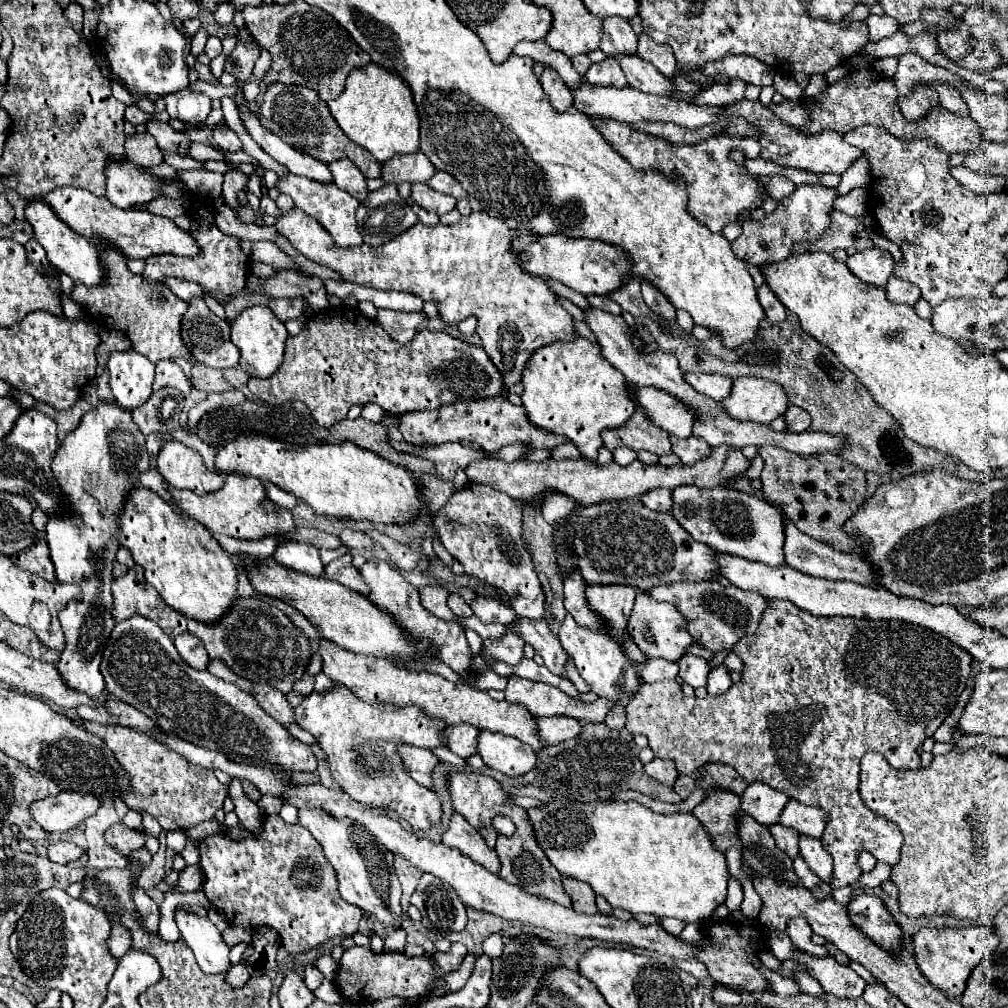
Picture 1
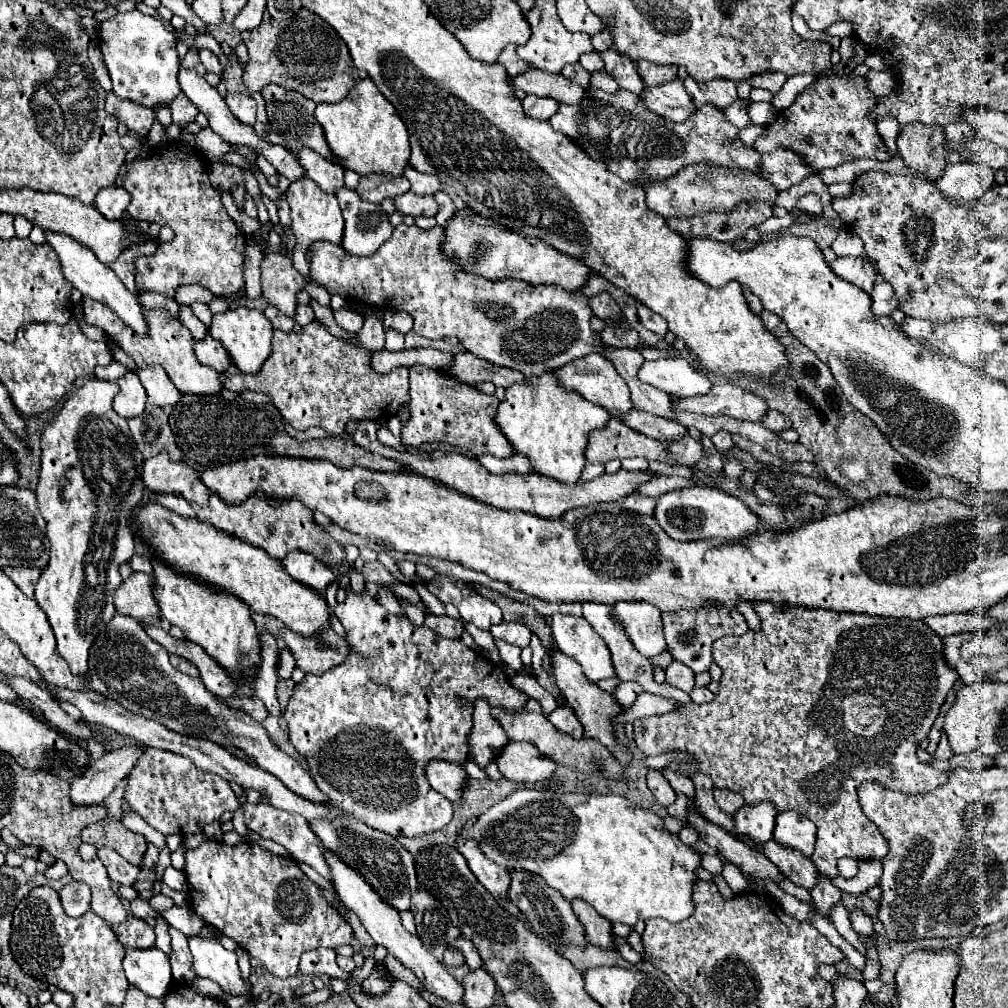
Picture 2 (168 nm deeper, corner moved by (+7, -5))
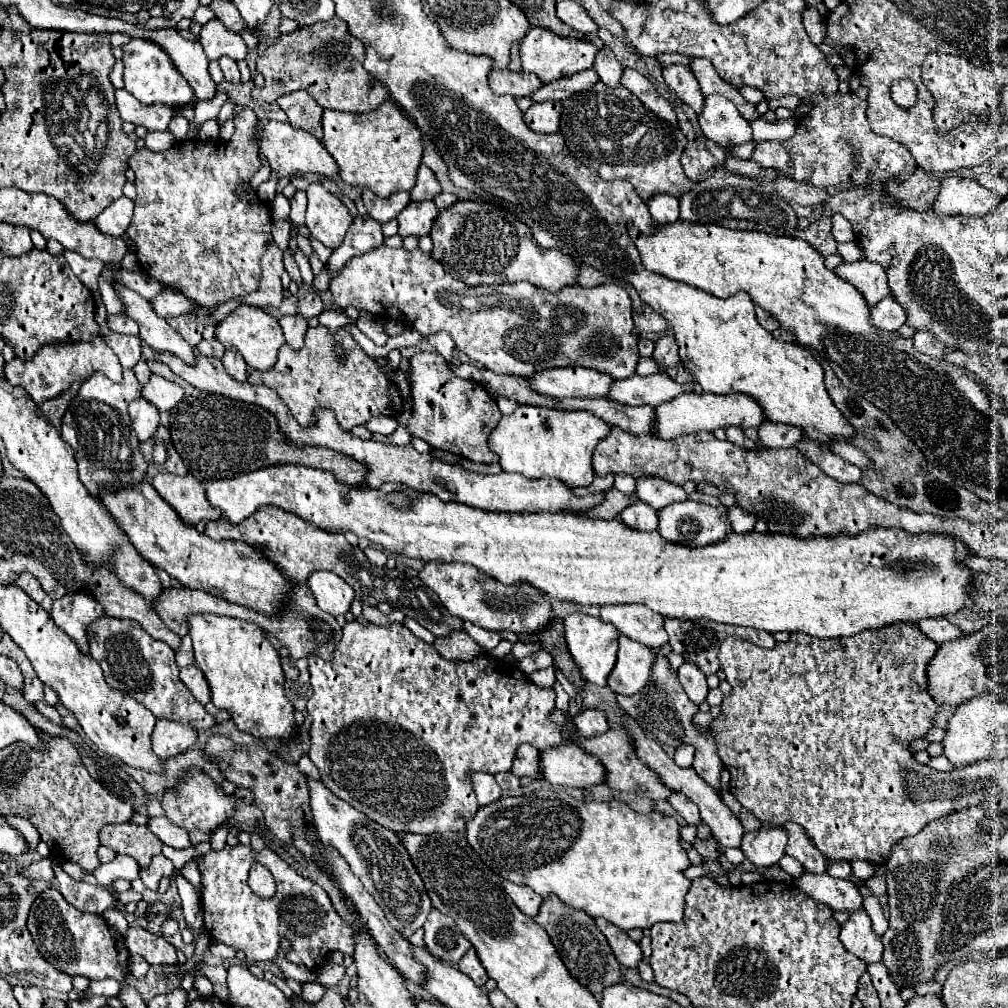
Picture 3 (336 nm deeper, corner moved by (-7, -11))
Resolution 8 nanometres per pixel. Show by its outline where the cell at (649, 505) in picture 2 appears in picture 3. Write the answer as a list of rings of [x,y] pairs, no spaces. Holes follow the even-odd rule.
[[[634,502],[628,508],[622,510],[622,514],[618,516],[628,528],[634,530],[642,530],[642,532],[654,532],[658,528],[658,514],[654,508],[650,508],[644,502]]]

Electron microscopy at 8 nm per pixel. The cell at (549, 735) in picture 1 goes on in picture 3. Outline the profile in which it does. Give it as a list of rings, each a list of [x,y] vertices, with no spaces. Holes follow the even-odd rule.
[[[596,708],[580,712],[580,714],[574,718],[574,724],[576,724],[578,732],[580,732],[582,736],[588,736],[588,738],[600,736],[600,734],[604,734],[604,732],[608,730],[606,712],[604,712],[604,710],[596,710]]]

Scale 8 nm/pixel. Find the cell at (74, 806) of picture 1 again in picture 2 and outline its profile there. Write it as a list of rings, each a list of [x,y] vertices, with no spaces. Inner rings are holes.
[[[134,746],[112,748],[102,758],[92,760],[80,782],[72,784],[70,802],[74,806],[96,806],[116,788],[116,784],[132,770],[140,750]]]

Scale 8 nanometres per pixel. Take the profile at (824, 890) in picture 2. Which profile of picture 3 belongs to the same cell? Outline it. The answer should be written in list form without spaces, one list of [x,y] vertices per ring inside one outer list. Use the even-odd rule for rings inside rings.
[[[864,910],[850,914],[850,922],[842,926],[840,940],[850,954],[860,958],[864,964],[882,960],[882,940],[874,934],[872,922]]]

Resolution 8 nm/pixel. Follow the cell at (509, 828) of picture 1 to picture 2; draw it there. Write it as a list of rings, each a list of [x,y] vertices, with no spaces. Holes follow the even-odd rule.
[[[522,788],[480,814],[474,828],[462,830],[462,836],[480,840],[482,852],[502,868],[524,868],[534,872],[566,900],[582,898],[610,922],[634,926],[638,920],[654,916],[666,918],[668,922],[682,922],[692,916],[696,906],[692,902],[692,890],[698,882],[696,870],[702,862],[700,852],[682,844],[676,834],[668,832],[662,818],[652,810],[636,808],[630,800],[616,794],[590,794],[584,802],[584,794]]]

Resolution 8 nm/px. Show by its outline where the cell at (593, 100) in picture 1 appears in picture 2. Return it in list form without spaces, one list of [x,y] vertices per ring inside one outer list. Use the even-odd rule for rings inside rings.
[[[538,68],[516,76],[512,84],[516,88],[522,88],[526,94],[548,96],[548,98],[554,98],[568,106],[576,106],[580,100],[584,100],[588,96],[588,88],[568,82],[562,74],[552,74],[552,72],[538,70]]]

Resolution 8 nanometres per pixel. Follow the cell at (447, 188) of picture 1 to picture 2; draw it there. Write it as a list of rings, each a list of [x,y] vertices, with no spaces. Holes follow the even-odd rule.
[[[406,166],[404,176],[410,180],[414,194],[426,196],[426,194],[436,194],[436,192],[442,190],[442,182],[436,176],[432,176],[432,174],[420,174],[420,172],[412,170],[412,166]]]

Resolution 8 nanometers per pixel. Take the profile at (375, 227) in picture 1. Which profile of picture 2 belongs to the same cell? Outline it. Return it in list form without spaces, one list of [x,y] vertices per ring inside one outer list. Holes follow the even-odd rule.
[[[340,188],[336,196],[346,222],[342,246],[356,256],[374,254],[394,232],[388,214],[380,204],[364,202],[350,188]]]

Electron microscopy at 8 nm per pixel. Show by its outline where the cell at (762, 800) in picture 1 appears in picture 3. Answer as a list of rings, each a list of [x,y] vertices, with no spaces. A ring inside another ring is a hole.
[[[760,828],[754,832],[744,834],[742,838],[742,854],[756,864],[758,868],[770,868],[780,862],[780,858],[786,854],[786,832],[778,828]]]

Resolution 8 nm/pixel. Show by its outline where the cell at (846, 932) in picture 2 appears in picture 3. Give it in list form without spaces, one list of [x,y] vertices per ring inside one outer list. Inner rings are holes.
[[[935,981],[920,984],[918,987],[911,989],[920,996],[942,994],[942,985]]]

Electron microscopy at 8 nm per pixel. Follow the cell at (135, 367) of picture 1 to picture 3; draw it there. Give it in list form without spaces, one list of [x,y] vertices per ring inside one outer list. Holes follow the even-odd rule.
[[[144,398],[130,402],[130,424],[138,436],[138,442],[154,438],[158,430],[158,410],[152,408],[150,402]]]

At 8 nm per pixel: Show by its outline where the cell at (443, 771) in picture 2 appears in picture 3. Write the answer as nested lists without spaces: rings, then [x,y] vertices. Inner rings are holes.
[[[478,772],[478,774],[472,776],[472,782],[474,782],[474,792],[478,796],[480,806],[490,804],[490,802],[494,802],[494,800],[498,800],[502,796],[502,788],[498,786],[498,782],[494,780],[492,774]]]

